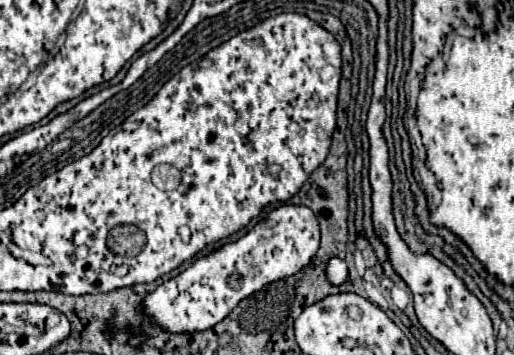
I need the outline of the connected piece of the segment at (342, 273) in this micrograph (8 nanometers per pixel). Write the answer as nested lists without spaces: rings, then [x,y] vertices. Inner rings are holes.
[[[334,256],[328,260],[328,266],[326,266],[326,276],[328,276],[328,282],[334,284],[334,286],[340,286],[344,284],[344,280],[348,278],[348,266],[342,258]]]

